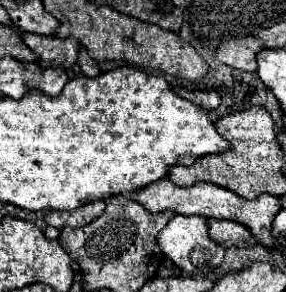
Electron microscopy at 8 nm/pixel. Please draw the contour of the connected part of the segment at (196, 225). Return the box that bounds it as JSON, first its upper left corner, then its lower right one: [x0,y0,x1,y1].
[158,216,224,276]

